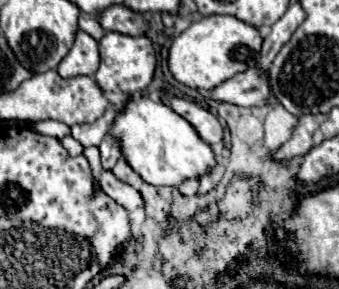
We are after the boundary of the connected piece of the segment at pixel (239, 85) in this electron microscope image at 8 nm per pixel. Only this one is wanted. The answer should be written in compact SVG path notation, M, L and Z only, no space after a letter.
M252 67L236 77L224 81L212 91L212 99L234 103L240 107L266 105L272 101L273 95L268 85L268 75L260 73L260 67Z

